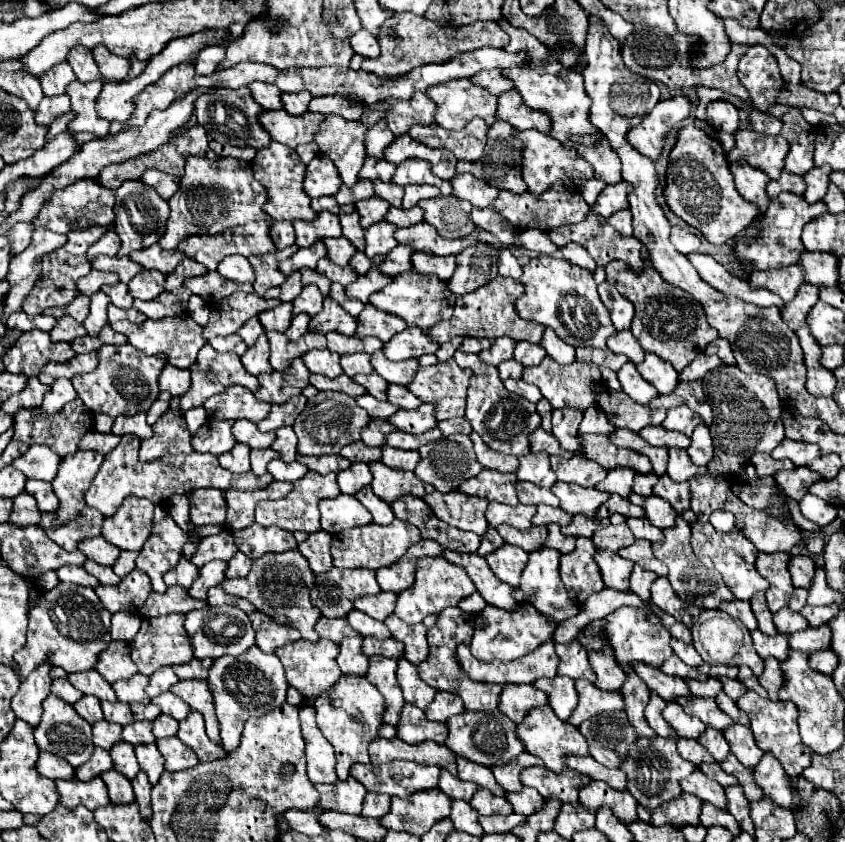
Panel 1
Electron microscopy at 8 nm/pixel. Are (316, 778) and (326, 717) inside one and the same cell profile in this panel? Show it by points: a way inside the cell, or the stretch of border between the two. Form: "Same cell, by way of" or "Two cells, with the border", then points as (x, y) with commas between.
Two cells, with the border (309, 702), (315, 706), (317, 725), (321, 733), (335, 748), (338, 780)

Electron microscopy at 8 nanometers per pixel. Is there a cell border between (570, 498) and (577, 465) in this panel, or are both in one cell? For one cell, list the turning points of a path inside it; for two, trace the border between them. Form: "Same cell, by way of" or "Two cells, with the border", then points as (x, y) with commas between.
Two cells, with the border (558, 480), (564, 481), (565, 483), (574, 483), (586, 488), (599, 487)

